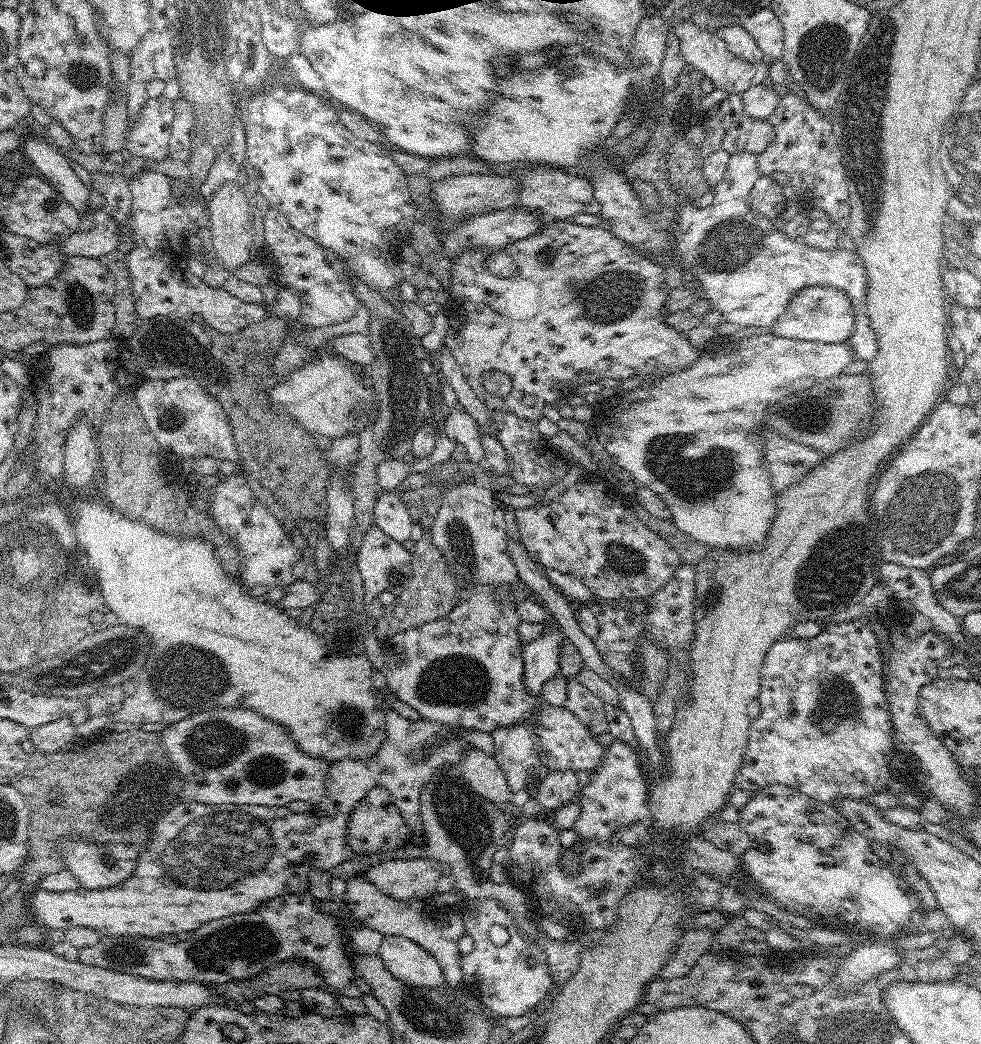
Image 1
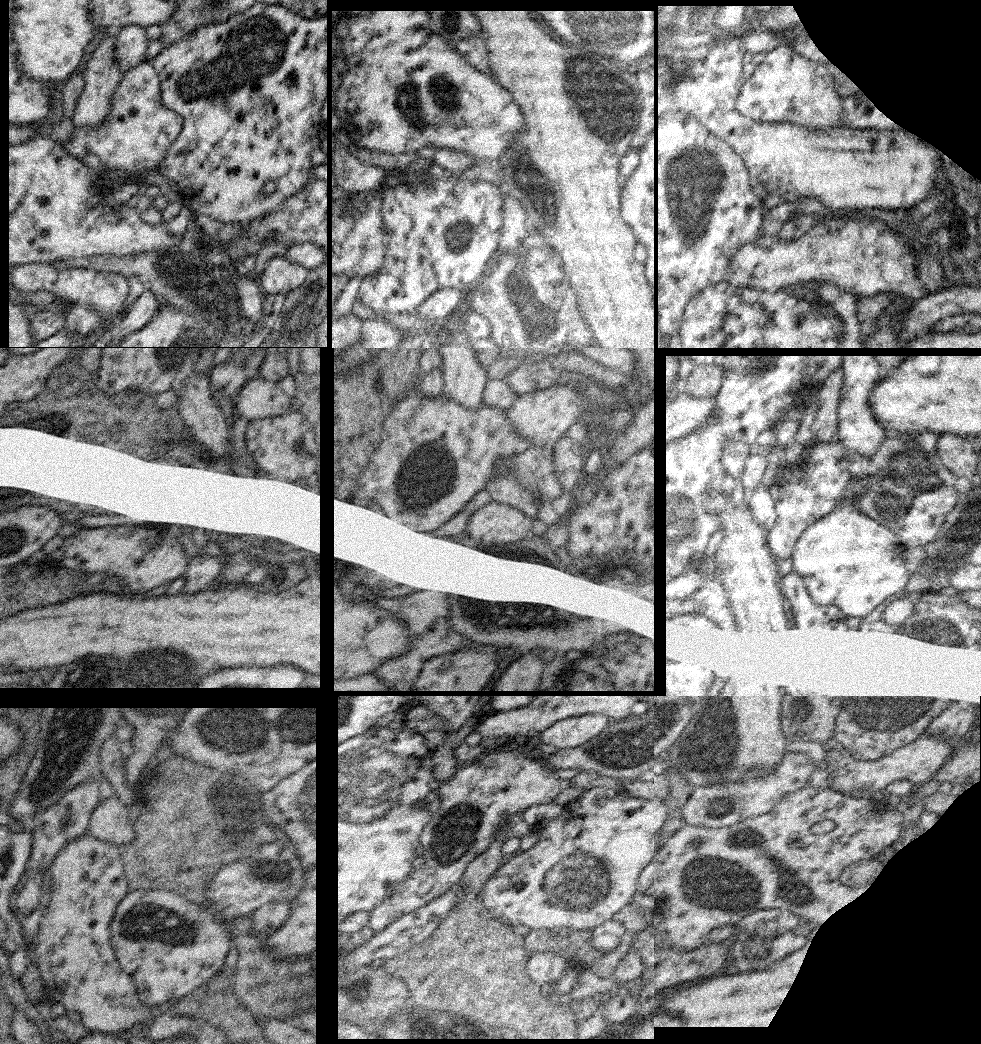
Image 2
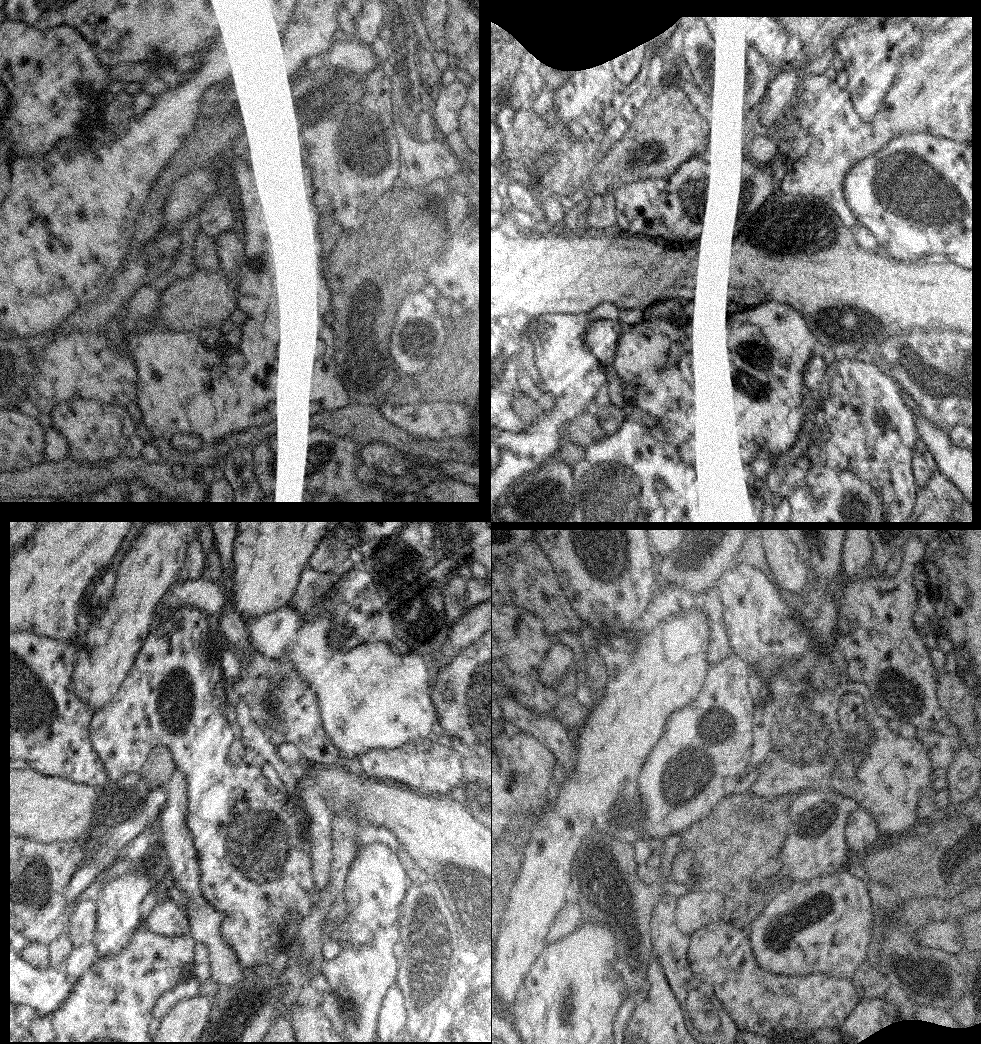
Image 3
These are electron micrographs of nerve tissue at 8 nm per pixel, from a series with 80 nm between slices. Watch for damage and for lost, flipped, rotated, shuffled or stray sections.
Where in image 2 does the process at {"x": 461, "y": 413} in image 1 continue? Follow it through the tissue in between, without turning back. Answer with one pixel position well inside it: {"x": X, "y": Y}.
{"x": 280, "y": 274}

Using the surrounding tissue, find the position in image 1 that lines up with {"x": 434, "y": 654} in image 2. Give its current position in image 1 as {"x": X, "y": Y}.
{"x": 385, "y": 788}

